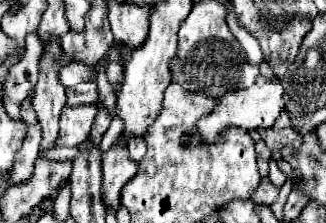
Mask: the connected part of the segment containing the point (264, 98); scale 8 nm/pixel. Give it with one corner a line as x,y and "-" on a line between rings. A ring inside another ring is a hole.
263,76
257,78
257,82
249,88
241,88
235,92
225,92
223,96
215,98
215,106
211,110
211,114
203,116
197,120
197,134
203,142
203,146
211,146
213,142
217,142
217,138
231,126
243,128
243,130
253,130
253,128
271,128
279,116
279,112
283,110
283,88
279,78
271,78
265,80

